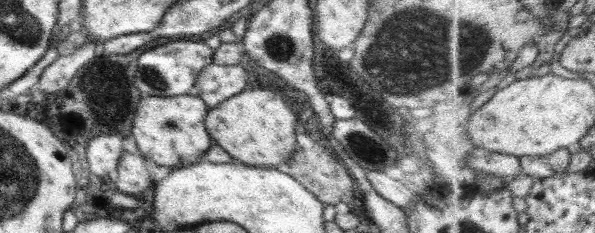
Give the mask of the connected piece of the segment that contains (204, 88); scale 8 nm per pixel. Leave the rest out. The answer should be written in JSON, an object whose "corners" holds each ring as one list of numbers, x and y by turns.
{"corners":[[208,65,196,76,190,95,198,96,209,108,244,91,248,81,246,71,240,65]]}

